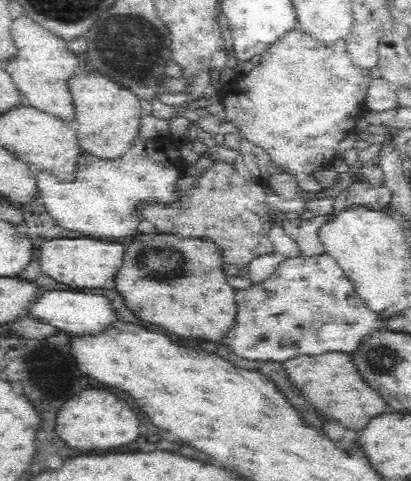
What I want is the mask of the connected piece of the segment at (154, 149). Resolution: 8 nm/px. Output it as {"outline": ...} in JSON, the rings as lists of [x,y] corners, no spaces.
{"outline":[[[141,135],[133,142],[133,147],[123,155],[114,160],[105,160],[86,152],[78,157],[76,167],[76,180],[72,182],[60,182],[55,176],[47,172],[36,171],[36,180],[40,193],[40,201],[44,204],[50,217],[55,217],[55,221],[69,229],[69,231],[79,231],[85,237],[93,239],[117,239],[117,237],[127,237],[137,233],[135,227],[143,221],[144,215],[141,213],[143,207],[147,205],[176,204],[180,202],[183,195],[189,195],[179,191],[177,181],[185,173],[186,163],[181,156],[181,144],[183,141],[170,135],[163,135],[157,138],[147,138]]]}

